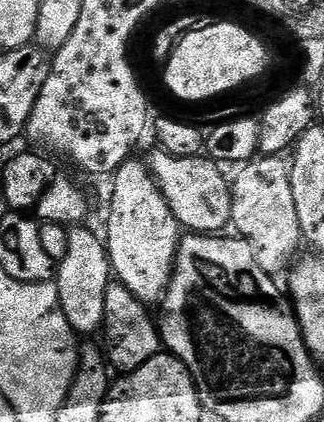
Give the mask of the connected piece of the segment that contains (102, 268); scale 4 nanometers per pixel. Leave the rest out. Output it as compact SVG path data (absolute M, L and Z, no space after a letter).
M74 225L67 236L63 260L58 263L53 285L59 292L60 308L74 333L93 334L104 327L106 289L112 279L109 251L101 239L86 225Z

